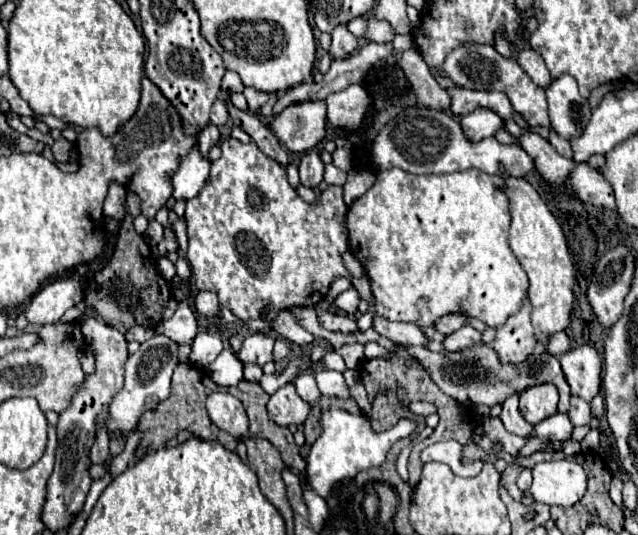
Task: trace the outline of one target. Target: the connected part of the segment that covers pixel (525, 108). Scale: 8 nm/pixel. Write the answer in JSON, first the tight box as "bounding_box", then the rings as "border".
{"bounding_box":[443,44,549,126],"border":[[[461,44],[449,52],[443,60],[443,76],[449,78],[455,86],[467,90],[501,90],[511,100],[515,112],[519,112],[529,126],[549,126],[547,118],[547,100],[545,90],[531,82],[531,78],[521,70],[515,58],[501,56],[491,44]]]}

